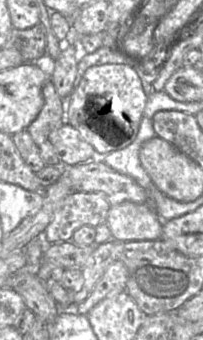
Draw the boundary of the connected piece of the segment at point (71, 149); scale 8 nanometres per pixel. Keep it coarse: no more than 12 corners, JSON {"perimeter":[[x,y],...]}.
{"perimeter":[[70,124],[49,141],[63,165],[90,161],[95,149]]}

